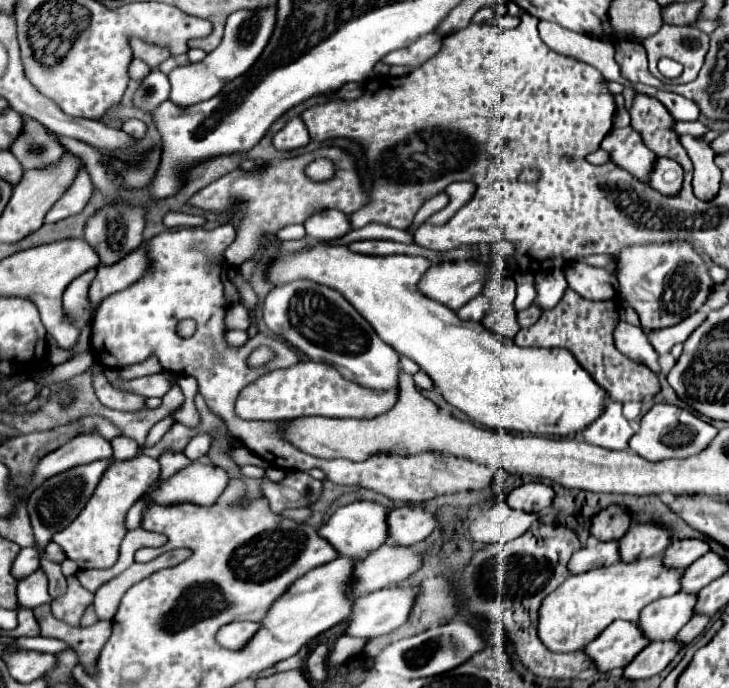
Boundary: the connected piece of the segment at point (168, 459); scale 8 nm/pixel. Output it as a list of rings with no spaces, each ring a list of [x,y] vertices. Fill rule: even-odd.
[[[166,451],[166,455],[162,455],[160,461],[160,479],[158,481],[166,481],[170,479],[172,475],[176,475],[178,471],[182,471],[184,467],[188,467],[192,461],[184,455],[184,453],[172,453],[172,451]]]

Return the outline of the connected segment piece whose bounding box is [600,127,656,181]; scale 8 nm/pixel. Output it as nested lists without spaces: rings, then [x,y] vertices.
[[[634,127],[624,129],[612,129],[610,135],[602,139],[600,145],[604,151],[610,153],[612,161],[626,171],[630,171],[634,177],[646,181],[650,167],[654,165],[656,153],[652,153],[644,143],[640,133]]]

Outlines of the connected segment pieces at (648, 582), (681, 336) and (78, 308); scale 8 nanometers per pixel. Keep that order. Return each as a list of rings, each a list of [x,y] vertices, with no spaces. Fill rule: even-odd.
[[[658,557],[634,563],[614,563],[610,567],[592,569],[580,575],[570,575],[556,591],[546,595],[538,609],[538,639],[554,653],[580,651],[598,637],[612,621],[638,621],[640,611],[660,599],[680,591],[682,569],[668,569]]]
[[[696,311],[696,313],[688,315],[686,319],[682,319],[674,327],[666,327],[666,329],[660,329],[660,331],[650,331],[648,339],[650,339],[650,343],[652,343],[652,347],[656,349],[658,355],[666,355],[666,353],[670,353],[670,349],[676,343],[684,343],[690,337],[690,333],[700,323],[704,323],[704,319],[706,319],[706,313],[704,311]]]
[[[90,269],[86,273],[82,273],[80,277],[76,277],[64,291],[64,309],[68,311],[66,315],[70,315],[78,327],[84,327],[90,321],[90,313],[88,313],[88,287],[92,283],[96,275],[96,269]]]

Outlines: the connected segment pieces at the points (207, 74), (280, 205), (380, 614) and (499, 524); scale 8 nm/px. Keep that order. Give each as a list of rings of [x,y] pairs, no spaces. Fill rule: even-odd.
[[[276,7],[256,9],[256,11],[234,11],[226,21],[222,43],[212,53],[208,53],[204,61],[190,63],[184,67],[176,67],[168,75],[170,85],[172,85],[170,101],[178,107],[190,107],[194,103],[202,103],[202,101],[218,95],[218,91],[228,81],[240,77],[260,57],[262,49],[266,47],[266,43],[272,35],[274,21],[276,21]]]
[[[324,147],[324,149],[312,151],[312,153],[294,157],[294,159],[270,163],[264,171],[246,173],[246,171],[236,169],[236,171],[220,177],[218,181],[210,183],[208,187],[200,189],[190,199],[190,207],[222,213],[230,221],[236,215],[240,217],[236,239],[224,251],[224,259],[230,265],[238,267],[256,255],[256,251],[262,247],[262,241],[268,235],[276,235],[282,227],[292,225],[292,223],[304,223],[304,219],[318,209],[330,209],[332,207],[332,209],[340,209],[346,215],[350,215],[356,209],[360,209],[362,205],[366,205],[366,201],[368,201],[368,195],[360,187],[354,159],[350,159],[348,153],[344,153],[336,147]],[[320,157],[330,159],[336,167],[334,177],[328,179],[326,183],[314,183],[314,181],[306,179],[306,175],[304,175],[304,167],[308,167],[308,163],[312,163],[314,159],[320,159]]]
[[[388,587],[358,597],[348,617],[350,623],[346,627],[346,635],[372,639],[398,629],[406,623],[414,597],[416,589],[400,587]]]
[[[496,503],[488,513],[470,523],[468,537],[478,543],[508,543],[520,537],[534,523],[534,515],[514,511],[506,503]]]

